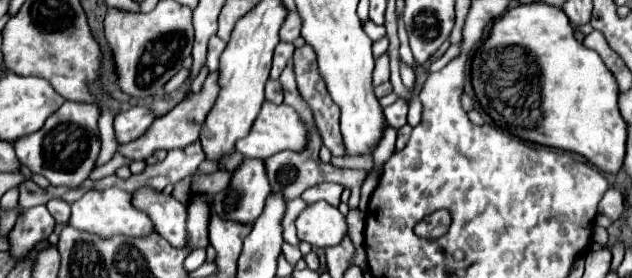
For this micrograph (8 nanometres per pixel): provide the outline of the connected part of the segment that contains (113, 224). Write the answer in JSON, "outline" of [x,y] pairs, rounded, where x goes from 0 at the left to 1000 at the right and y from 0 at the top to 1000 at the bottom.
{"outline":[[[174,673],[165,687],[139,687],[133,694],[123,723],[114,737],[114,773],[111,773],[111,809],[127,831],[142,831],[158,853],[177,853],[177,845],[206,845],[206,853],[225,853],[244,831],[241,795],[231,781],[231,766],[218,759],[206,730],[206,694]]]}

